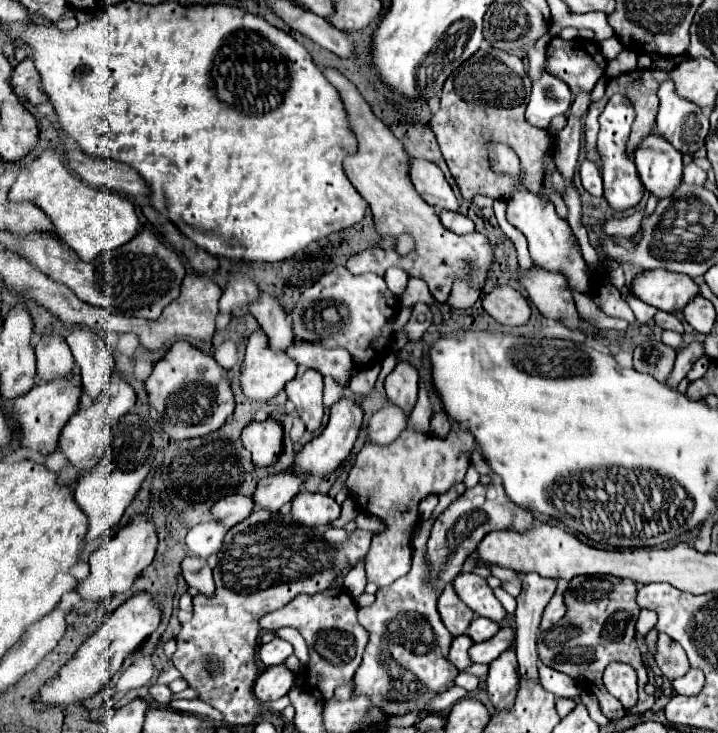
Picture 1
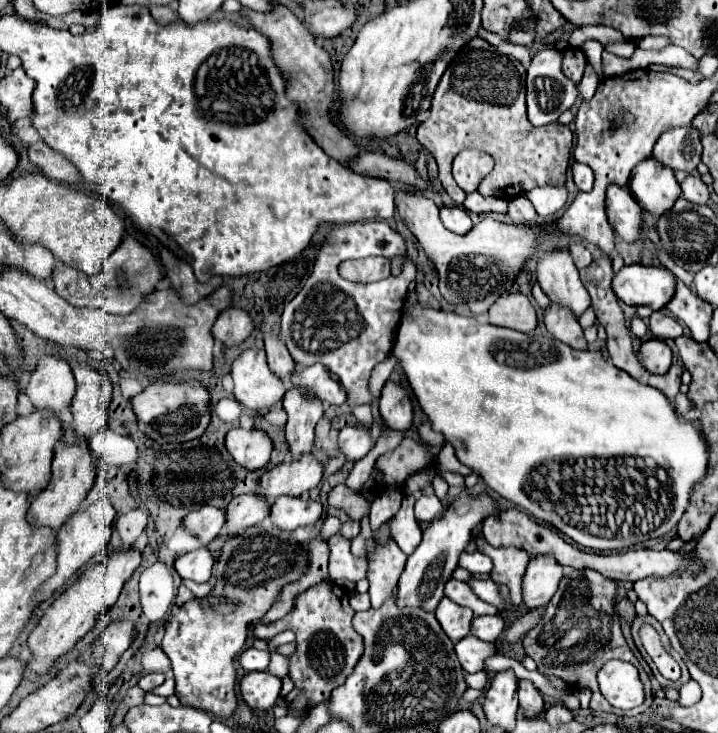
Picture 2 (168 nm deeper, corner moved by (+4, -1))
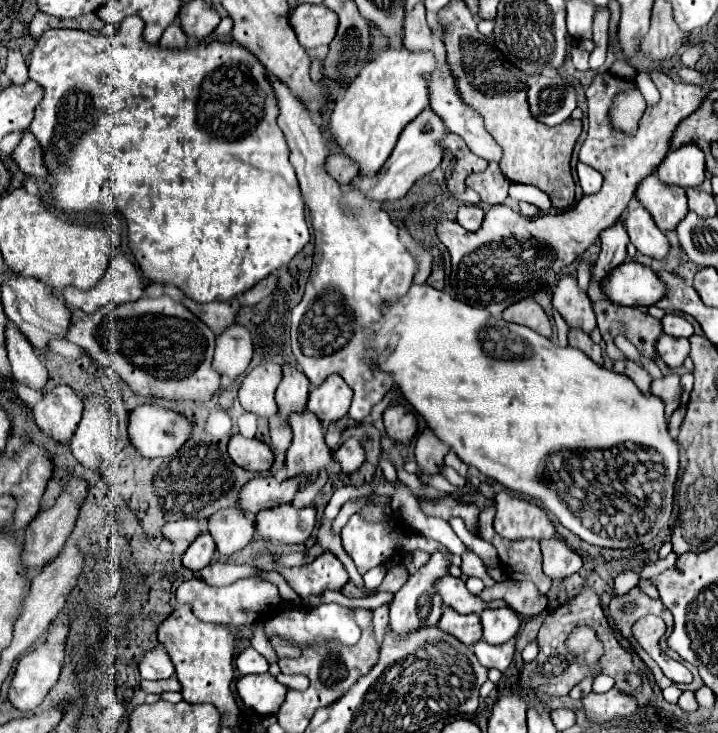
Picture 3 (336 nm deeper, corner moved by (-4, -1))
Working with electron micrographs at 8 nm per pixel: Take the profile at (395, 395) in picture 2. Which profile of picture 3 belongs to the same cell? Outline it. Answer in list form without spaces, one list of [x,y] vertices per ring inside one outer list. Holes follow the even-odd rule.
[[[392,405],[384,411],[384,433],[396,443],[410,443],[418,431],[418,423],[412,411],[404,405]]]

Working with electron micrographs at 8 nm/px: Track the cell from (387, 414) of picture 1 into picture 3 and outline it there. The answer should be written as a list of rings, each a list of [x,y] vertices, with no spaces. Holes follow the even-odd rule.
[[[348,439],[334,451],[334,459],[340,463],[342,473],[354,473],[364,463],[364,449],[356,439]]]

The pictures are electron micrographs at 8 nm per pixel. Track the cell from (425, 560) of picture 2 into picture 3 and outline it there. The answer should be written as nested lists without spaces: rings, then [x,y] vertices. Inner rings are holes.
[[[432,553],[430,561],[418,569],[410,579],[408,583],[394,595],[392,603],[388,605],[388,611],[390,611],[390,629],[396,637],[406,637],[408,633],[414,633],[416,629],[424,629],[424,627],[434,627],[438,621],[440,621],[440,615],[442,615],[442,601],[440,601],[440,595],[434,591],[432,583],[436,581],[436,577],[442,577],[448,573],[448,557],[442,555],[442,553]]]

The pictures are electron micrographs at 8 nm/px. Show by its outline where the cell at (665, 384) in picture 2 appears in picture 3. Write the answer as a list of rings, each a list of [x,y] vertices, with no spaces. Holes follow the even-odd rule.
[[[666,375],[662,379],[656,379],[652,383],[652,389],[650,389],[652,395],[660,397],[666,405],[666,417],[670,417],[678,405],[680,405],[680,395],[682,395],[682,389],[680,389],[680,377],[678,375]]]

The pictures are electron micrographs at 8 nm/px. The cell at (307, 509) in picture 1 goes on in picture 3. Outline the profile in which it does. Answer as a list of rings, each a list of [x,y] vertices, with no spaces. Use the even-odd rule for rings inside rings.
[[[290,503],[268,511],[260,511],[254,517],[254,529],[258,531],[260,539],[276,541],[282,545],[306,543],[314,525],[316,525],[314,507],[296,509]]]

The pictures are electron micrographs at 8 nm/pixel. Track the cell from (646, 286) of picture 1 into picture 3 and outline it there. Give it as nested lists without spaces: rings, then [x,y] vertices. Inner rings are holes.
[[[626,261],[608,273],[602,281],[608,301],[616,305],[644,305],[650,307],[664,297],[664,285],[658,275],[640,263]]]

